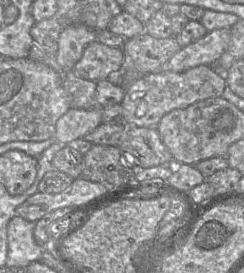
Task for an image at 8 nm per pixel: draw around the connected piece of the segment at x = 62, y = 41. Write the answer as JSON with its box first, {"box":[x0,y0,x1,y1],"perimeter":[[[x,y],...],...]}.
{"box":[54,24,97,72],"perimeter":[[[75,24],[63,27],[54,57],[63,72],[72,71],[82,57],[85,47],[97,40],[96,32],[84,25]]]}

